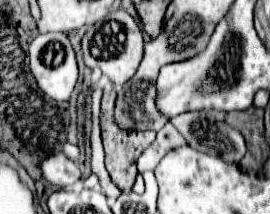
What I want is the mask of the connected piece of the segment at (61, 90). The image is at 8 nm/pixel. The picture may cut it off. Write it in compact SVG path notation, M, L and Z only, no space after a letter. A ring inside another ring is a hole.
M46 33L38 35L28 49L28 67L40 87L54 101L68 101L74 85L78 81L78 65L74 59L74 49L64 33ZM58 45L62 51L62 59L58 63L56 53ZM50 51L48 59L44 55Z

